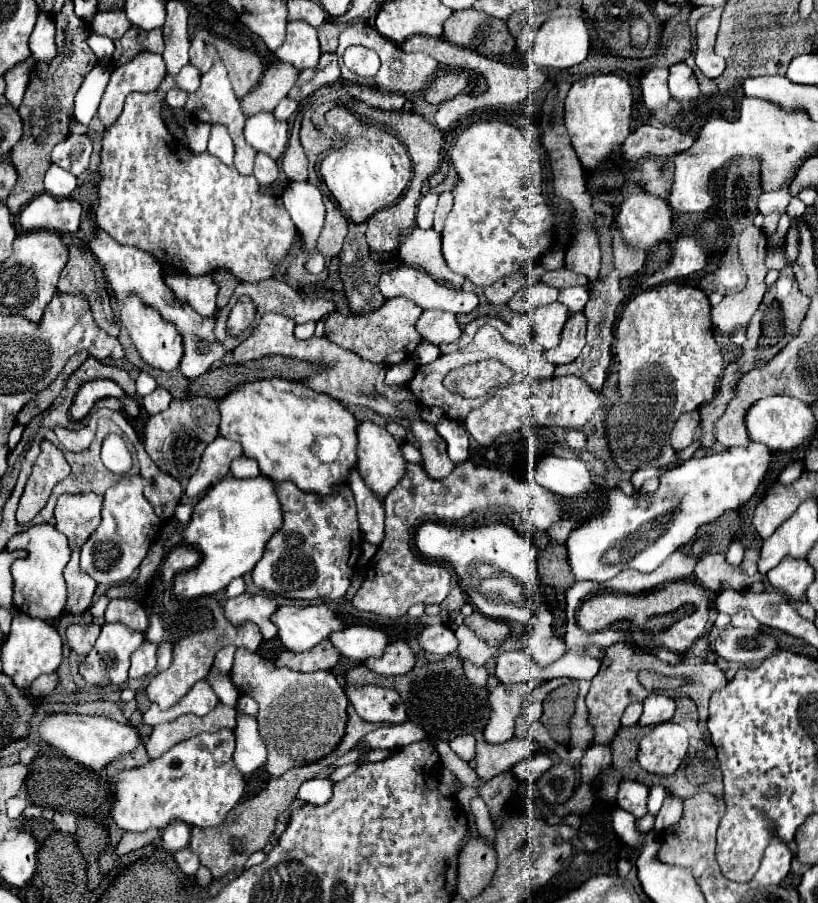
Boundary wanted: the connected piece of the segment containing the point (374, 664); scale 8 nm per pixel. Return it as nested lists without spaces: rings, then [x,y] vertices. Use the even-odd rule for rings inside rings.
[[[396,641],[388,643],[382,657],[368,659],[364,665],[378,675],[404,675],[414,667],[414,653],[404,641]]]

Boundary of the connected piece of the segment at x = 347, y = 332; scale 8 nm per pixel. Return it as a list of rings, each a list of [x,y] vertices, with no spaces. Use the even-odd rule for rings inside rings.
[[[396,297],[386,301],[380,309],[376,309],[374,313],[368,313],[366,317],[354,317],[354,315],[344,317],[340,313],[330,313],[326,317],[326,337],[338,343],[340,347],[354,351],[358,357],[366,361],[392,365],[392,363],[404,361],[420,343],[420,335],[416,331],[416,321],[420,315],[422,315],[422,309],[418,305],[414,305],[404,297]]]

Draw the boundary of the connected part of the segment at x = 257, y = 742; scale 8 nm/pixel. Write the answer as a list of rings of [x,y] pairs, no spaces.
[[[238,717],[236,727],[236,751],[234,751],[234,765],[248,775],[264,765],[266,761],[266,747],[258,735],[258,723],[254,717]]]

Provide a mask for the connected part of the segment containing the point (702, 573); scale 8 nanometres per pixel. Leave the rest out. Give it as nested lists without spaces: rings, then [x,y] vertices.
[[[704,553],[694,569],[694,581],[708,591],[722,589],[748,589],[752,583],[760,581],[760,575],[748,577],[738,567],[732,567],[724,553]]]

